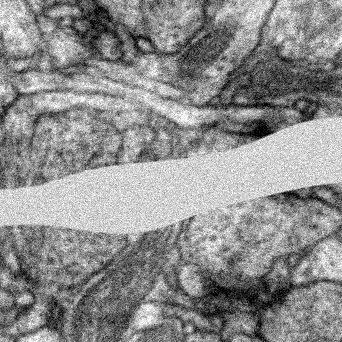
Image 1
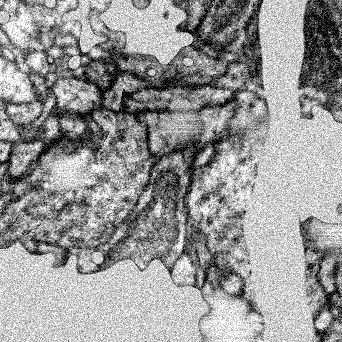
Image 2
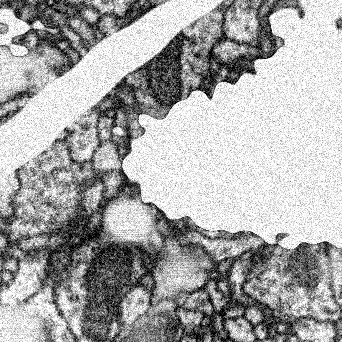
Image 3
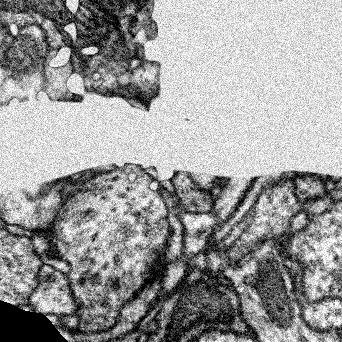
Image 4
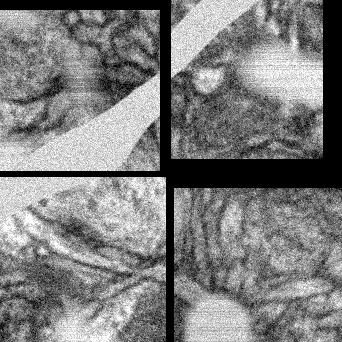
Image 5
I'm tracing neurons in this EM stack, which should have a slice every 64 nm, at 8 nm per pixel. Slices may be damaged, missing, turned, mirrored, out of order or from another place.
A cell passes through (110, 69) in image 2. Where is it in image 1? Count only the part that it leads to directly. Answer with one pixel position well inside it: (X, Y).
(106, 49)

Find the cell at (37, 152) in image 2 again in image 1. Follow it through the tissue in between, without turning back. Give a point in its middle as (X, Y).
(19, 121)

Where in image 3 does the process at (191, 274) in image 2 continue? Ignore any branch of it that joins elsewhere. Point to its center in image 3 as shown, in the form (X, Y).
(137, 303)

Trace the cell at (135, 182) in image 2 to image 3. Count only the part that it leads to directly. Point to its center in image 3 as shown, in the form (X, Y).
(53, 186)

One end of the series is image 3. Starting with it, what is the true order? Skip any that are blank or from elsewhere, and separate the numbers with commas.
3, 5, 1, 4, 2

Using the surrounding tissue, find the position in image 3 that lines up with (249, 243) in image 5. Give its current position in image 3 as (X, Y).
(91, 166)

